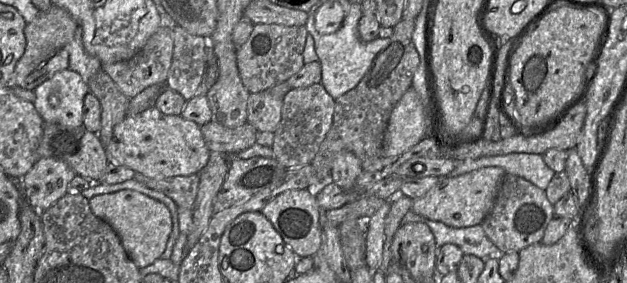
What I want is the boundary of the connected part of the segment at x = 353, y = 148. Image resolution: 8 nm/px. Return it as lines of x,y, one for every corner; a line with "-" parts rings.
402,19
396,24
393,27
393,35
390,37
390,44
376,56
359,84
335,99
331,128
311,162
314,175
307,188
311,193
317,196
326,185
333,182
333,160
341,151
354,153
362,164
370,160
393,157
383,155
383,143
392,110
412,86
414,74
420,64
419,53
412,39
414,29
415,20

